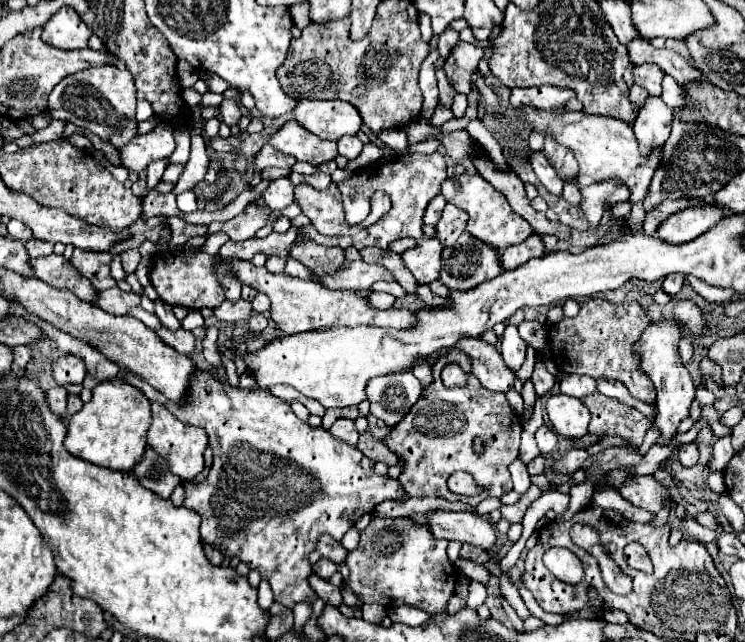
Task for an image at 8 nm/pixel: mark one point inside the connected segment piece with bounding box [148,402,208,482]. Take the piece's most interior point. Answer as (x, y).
(183, 446)

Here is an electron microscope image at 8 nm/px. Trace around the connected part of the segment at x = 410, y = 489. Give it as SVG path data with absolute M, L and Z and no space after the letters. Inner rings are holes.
M458 350L438 356L438 360L432 364L432 376L432 384L424 388L414 408L410 408L410 412L394 428L390 428L388 436L382 440L404 464L398 478L404 492L408 496L440 496L446 500L460 500L472 506L488 496L500 498L502 494L510 492L512 480L508 466L518 458L522 422L514 422L516 414L512 412L506 394L482 388L480 380L470 374L470 358L466 356L466 352ZM448 362L458 362L468 372L468 384L464 388L442 386L440 370ZM478 436L484 440L482 456L472 450L472 440ZM456 470L470 472L484 490L476 496L450 492L446 480Z

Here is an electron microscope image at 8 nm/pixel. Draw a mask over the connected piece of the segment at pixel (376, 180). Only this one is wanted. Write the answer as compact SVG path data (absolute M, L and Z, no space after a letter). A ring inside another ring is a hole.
M440 152L434 154L412 154L412 156L400 156L392 164L372 164L366 168L356 170L356 174L344 182L340 182L340 192L345 210L345 218L350 225L361 223L370 213L370 198L378 190L382 190L392 198L392 210L384 214L376 224L352 234L352 236L322 236L312 226L302 226L298 232L298 240L310 238L316 244L322 246L340 246L348 248L354 246L356 250L368 248L368 246L378 246L378 248L388 248L394 240L400 238L422 238L422 216L426 212L426 204L440 192L442 182L446 180L446 160Z

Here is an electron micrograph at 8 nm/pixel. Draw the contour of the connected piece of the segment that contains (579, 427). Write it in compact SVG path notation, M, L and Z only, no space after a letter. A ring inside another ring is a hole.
M552 394L546 402L546 412L554 430L566 438L580 438L588 432L590 412L578 398Z

